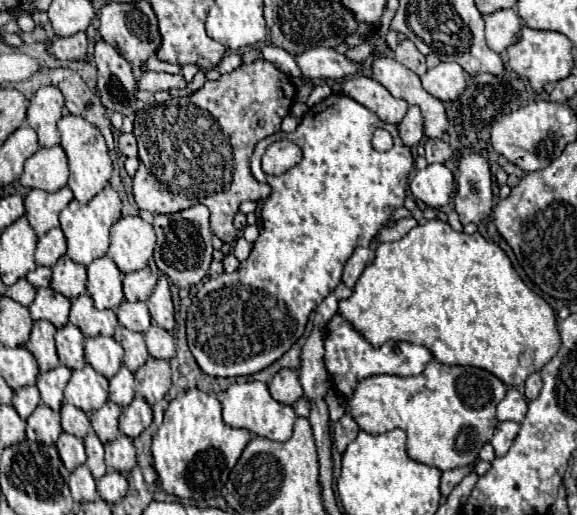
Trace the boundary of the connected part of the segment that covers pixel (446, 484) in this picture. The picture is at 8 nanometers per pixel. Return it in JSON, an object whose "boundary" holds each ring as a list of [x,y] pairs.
{"boundary":[[[464,466],[464,468],[454,468],[454,470],[448,470],[448,472],[442,472],[442,478],[440,478],[440,494],[444,498],[460,482],[460,476],[464,476],[464,472],[468,472],[468,468],[472,468],[472,466]]]}

